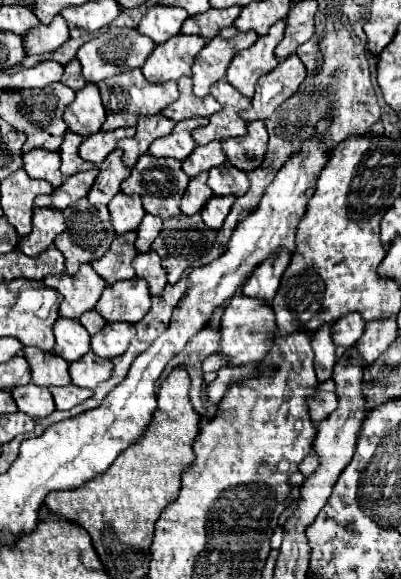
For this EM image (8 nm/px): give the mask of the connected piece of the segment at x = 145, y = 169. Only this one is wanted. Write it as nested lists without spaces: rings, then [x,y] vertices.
[[[150,154],[140,156],[136,166],[132,168],[132,174],[122,182],[122,192],[124,194],[138,194],[142,198],[144,210],[148,214],[160,216],[160,218],[174,218],[180,216],[180,200],[186,192],[190,178],[182,172],[180,162],[174,158],[156,158]]]

